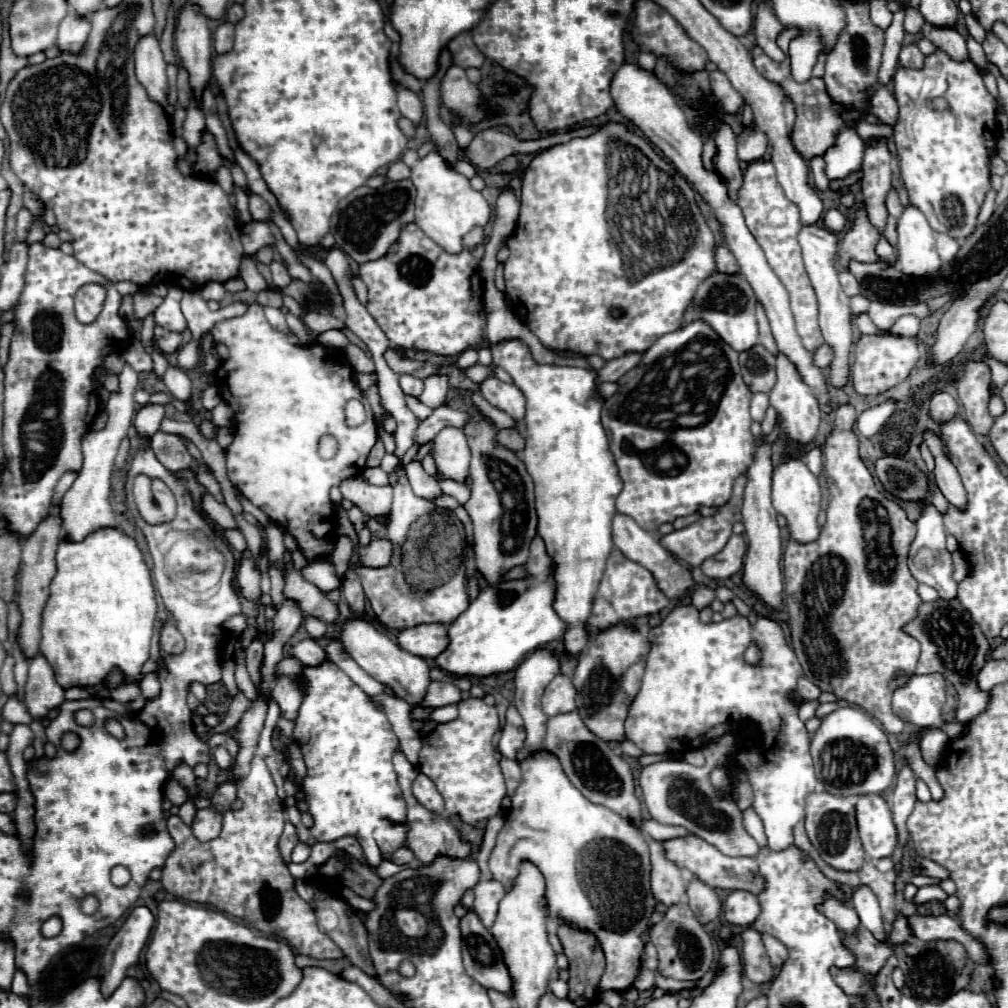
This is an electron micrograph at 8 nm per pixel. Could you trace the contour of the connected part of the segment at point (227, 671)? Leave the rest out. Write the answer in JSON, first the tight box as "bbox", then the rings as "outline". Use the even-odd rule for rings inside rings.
{"bbox":[222,660,239,697],"outline":[[[232,660],[222,661],[222,682],[232,697],[237,695],[239,691],[235,682],[235,664]]]}

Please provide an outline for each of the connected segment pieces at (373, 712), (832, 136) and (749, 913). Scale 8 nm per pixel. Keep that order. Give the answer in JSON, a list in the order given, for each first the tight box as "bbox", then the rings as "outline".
[{"bbox":[294,661,406,869],"outline":[[[324,661],[318,667],[304,669],[304,681],[308,685],[308,693],[302,699],[302,707],[294,727],[294,739],[302,749],[308,775],[302,783],[304,797],[308,803],[308,811],[314,817],[314,827],[304,829],[298,827],[300,841],[316,843],[316,841],[336,841],[340,837],[356,837],[362,845],[366,865],[376,869],[382,863],[382,851],[374,841],[372,833],[378,827],[378,821],[406,821],[406,801],[402,797],[402,789],[398,785],[398,775],[392,767],[392,753],[398,747],[398,737],[392,731],[384,711],[380,711],[368,695],[332,661]]]},{"bbox":[752,47,846,159],"outline":[[[754,47],[752,51],[752,57],[754,57],[754,65],[758,69],[758,73],[762,73],[762,77],[766,77],[768,81],[774,81],[776,85],[780,85],[786,93],[786,97],[790,97],[790,101],[794,101],[794,107],[796,107],[796,123],[794,123],[794,129],[792,129],[792,145],[796,147],[796,151],[806,159],[814,159],[818,155],[824,155],[830,147],[834,147],[842,127],[846,125],[842,113],[844,113],[844,107],[838,105],[830,95],[828,95],[828,89],[824,85],[824,81],[820,77],[812,77],[808,83],[796,83],[790,75],[790,61],[782,61],[782,63],[776,63],[772,61],[760,47]]]},{"bbox":[724,891,760,927],"outline":[[[732,891],[724,903],[724,917],[732,925],[750,927],[760,915],[760,901],[750,891]]]}]

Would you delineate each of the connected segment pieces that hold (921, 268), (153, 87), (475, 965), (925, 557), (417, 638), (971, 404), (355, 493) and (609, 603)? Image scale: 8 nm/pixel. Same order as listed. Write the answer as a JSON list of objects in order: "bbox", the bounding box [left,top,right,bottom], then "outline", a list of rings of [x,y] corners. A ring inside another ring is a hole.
[{"bbox":[896,205,940,277],"outline":[[[914,205],[904,207],[898,219],[898,261],[896,267],[906,275],[926,277],[940,269],[936,253],[934,229],[930,229],[924,213]]]},{"bbox":[134,35,168,107],"outline":[[[154,35],[140,37],[134,49],[134,59],[138,81],[144,85],[150,99],[154,99],[164,107],[168,95],[168,83],[166,83],[166,61],[158,39]]]},{"bbox":[460,911,514,999],"outline":[[[468,911],[468,915],[460,919],[460,929],[462,929],[462,957],[466,973],[482,987],[500,991],[512,999],[514,981],[508,973],[502,951],[494,941],[492,933],[482,925],[482,921],[474,911]]]},{"bbox":[908,501,958,601],"outline":[[[926,501],[916,525],[918,525],[918,535],[910,547],[908,567],[910,567],[912,575],[918,579],[918,583],[926,583],[926,585],[934,587],[942,599],[950,601],[956,597],[958,583],[952,579],[952,557],[946,551],[946,531],[944,531],[944,523],[942,523],[942,513],[932,503]]]},{"bbox":[398,623,448,657],"outline":[[[422,623],[398,635],[398,645],[418,657],[438,657],[448,643],[448,625],[442,623]]]},{"bbox":[958,359,994,435],"outline":[[[972,359],[966,361],[964,375],[958,379],[958,397],[964,407],[966,421],[978,435],[988,435],[990,427],[994,425],[994,417],[988,413],[990,383],[992,373],[986,363]]]},{"bbox":[340,477,392,519],"outline":[[[352,477],[342,481],[340,491],[342,491],[342,497],[358,505],[364,511],[364,515],[368,513],[370,517],[386,519],[386,515],[390,513],[392,485],[376,487],[366,483],[362,477]]]},{"bbox":[586,549,670,631],"outline":[[[612,549],[608,563],[606,563],[602,583],[600,583],[598,593],[594,597],[592,615],[586,623],[586,629],[598,629],[598,631],[610,629],[618,623],[630,623],[630,621],[640,619],[640,617],[656,615],[668,605],[670,605],[670,599],[658,589],[654,575],[646,567],[640,567],[638,563],[624,557],[618,549]]]}]

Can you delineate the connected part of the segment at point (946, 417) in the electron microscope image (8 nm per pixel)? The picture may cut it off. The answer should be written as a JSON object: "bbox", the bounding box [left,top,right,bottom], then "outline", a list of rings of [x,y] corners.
{"bbox":[930,393,960,423],"outline":[[[936,393],[932,399],[930,399],[930,417],[934,423],[946,423],[946,421],[952,421],[956,415],[958,415],[960,407],[956,403],[956,399],[948,393]]]}

